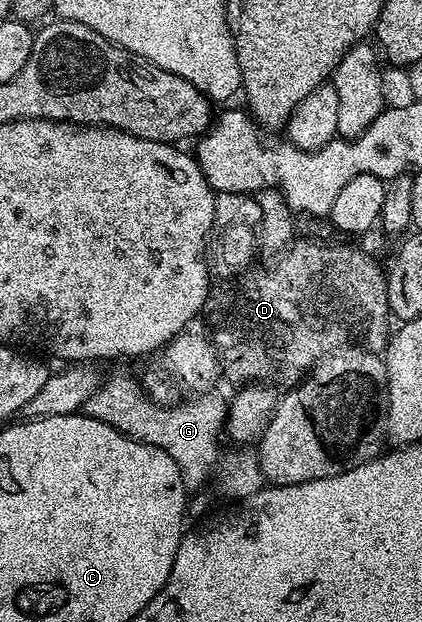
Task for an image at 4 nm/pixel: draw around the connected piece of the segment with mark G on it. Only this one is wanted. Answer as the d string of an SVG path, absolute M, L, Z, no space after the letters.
M123 374L105 379L85 403L84 413L105 424L110 424L128 438L140 443L151 444L162 448L171 460L179 466L184 486L193 490L211 479L219 464L219 436L221 437L225 418L228 414L228 403L214 392L201 392L184 399L183 403L174 406L162 406L146 398L144 389L137 381Z

